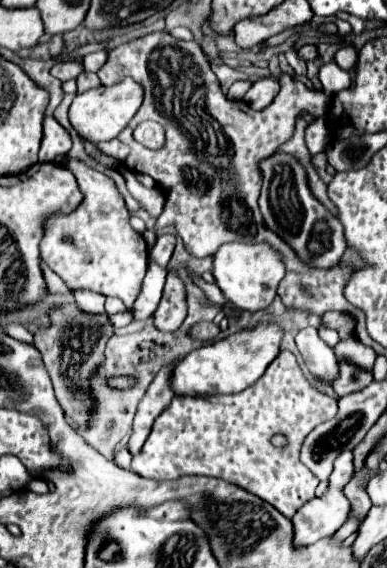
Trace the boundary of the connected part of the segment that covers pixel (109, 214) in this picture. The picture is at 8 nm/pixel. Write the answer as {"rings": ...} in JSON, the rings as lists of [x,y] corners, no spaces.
{"rings":[[[63,155],[61,161],[63,167],[75,175],[83,201],[75,211],[67,215],[51,215],[51,219],[47,219],[43,225],[43,243],[39,245],[41,259],[71,291],[89,289],[101,295],[119,297],[131,309],[147,273],[149,255],[145,239],[129,225],[131,213],[111,177],[69,155]]]}

